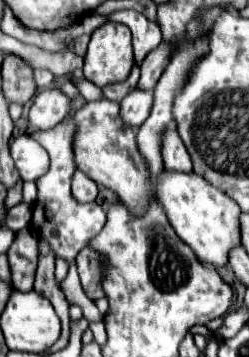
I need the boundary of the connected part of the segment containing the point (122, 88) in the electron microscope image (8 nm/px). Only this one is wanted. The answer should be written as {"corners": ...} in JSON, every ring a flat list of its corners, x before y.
{"corners":[[135,64,127,80,123,80,123,82,119,82,119,84,109,84,109,86,105,86,101,92,103,92,105,98,111,98,111,100,115,100,115,102,121,102,123,96,127,96,127,92,131,92,131,90,137,86,137,80,139,80,139,66]]}

